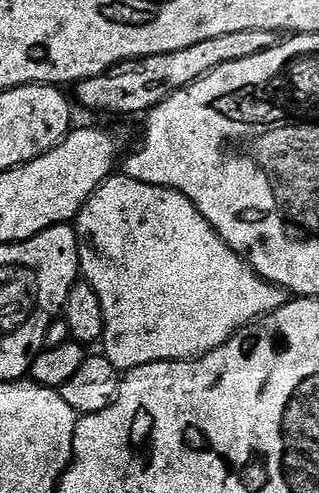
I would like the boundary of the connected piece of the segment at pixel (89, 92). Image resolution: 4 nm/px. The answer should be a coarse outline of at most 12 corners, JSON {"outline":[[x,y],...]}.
{"outline":[[238,30],[126,60],[75,88],[93,112],[140,117],[278,43]]}

